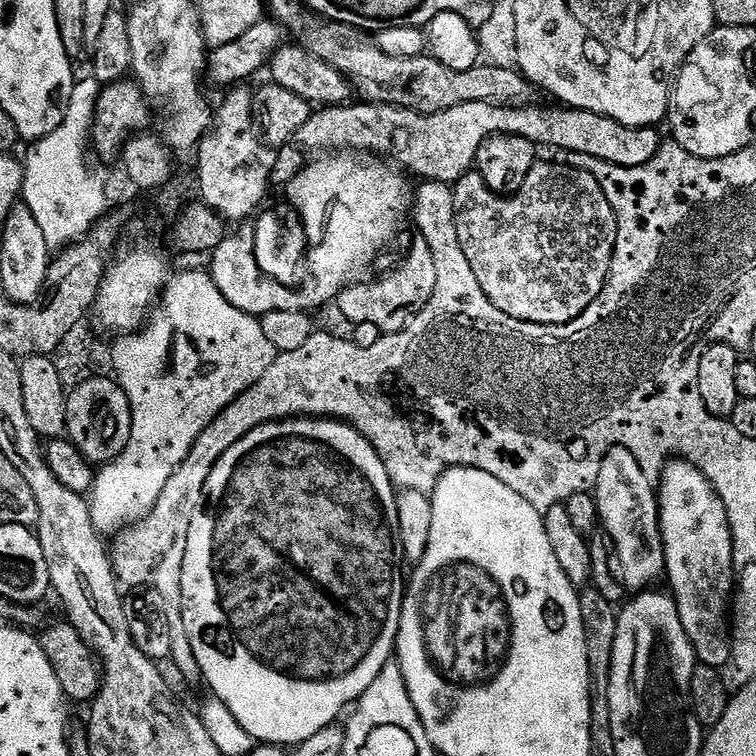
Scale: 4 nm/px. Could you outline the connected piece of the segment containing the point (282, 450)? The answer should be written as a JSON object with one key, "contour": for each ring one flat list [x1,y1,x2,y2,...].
{"contour":[[331,418,273,420,271,424,258,426,254,430,250,430,250,434,246,434,246,438,234,442,234,446,230,446,230,450,226,450,222,454,222,458,218,458,218,462,210,470,210,478,206,478,204,489,200,495,200,502,196,505,194,514,190,518,188,536,184,540,184,561,182,562,182,578,180,579,182,626,186,630,186,638,190,638,190,650,200,667,203,683,205,685,208,683,212,687,211,695,225,704,230,710,230,714,234,714,234,718,242,726,242,730,246,730,246,734,252,736,253,741,259,742,261,745,295,746,306,742,306,738,314,738,314,734,318,734,318,730,333,727,339,721,336,719,339,718,340,711,347,704,348,707,355,705,363,692,370,686,370,682,374,682,374,678,378,678,378,674,382,674,382,666,386,666,393,659,396,650,396,639,398,638,398,626,400,625,400,611,402,610,406,587,406,572,400,569,402,553,398,547,399,510,397,497,398,489,393,484,386,466,382,462,380,455,374,450,372,443,357,428,352,428,349,424,345,424,343,420,333,420]]}

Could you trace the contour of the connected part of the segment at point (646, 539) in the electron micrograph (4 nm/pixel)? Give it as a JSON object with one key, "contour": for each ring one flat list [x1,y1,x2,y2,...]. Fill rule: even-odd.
{"contour":[[612,448,604,455,594,497,599,523,613,542,619,580,632,594,651,589,655,585,652,583,665,575,658,492,653,481,642,474,642,466,638,466,638,458,630,450]]}

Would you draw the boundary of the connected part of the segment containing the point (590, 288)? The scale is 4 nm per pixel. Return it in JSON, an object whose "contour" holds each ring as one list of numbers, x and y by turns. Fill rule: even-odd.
{"contour":[[537,162,533,169,530,170,525,184,512,195,496,195,491,192,480,173,476,170,467,172,454,185,456,191,454,214,456,215,458,242,462,246,462,254,466,254,466,262,470,262,470,270,474,270,474,278,478,278,478,286,482,286,486,298,494,306,498,306,498,310,502,310,502,314,510,314,510,318,518,318,531,324,568,324,571,320,578,318,602,294,614,258,618,222,614,210,602,190,602,186,594,178,594,174,583,172,580,168,571,167,567,163,564,164],[556,188,564,188,564,196,560,196,560,192,556,192]]}

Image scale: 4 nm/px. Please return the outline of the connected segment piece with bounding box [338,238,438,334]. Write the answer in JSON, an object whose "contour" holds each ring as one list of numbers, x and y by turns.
{"contour":[[416,238,408,257,393,272,385,274,381,280,372,280,369,284,353,282,341,290,338,297,340,312,356,324,369,324,377,328,377,333,400,332,412,319,424,309,426,302,434,294,438,282,438,270,434,270,434,258,428,249,428,243]]}

